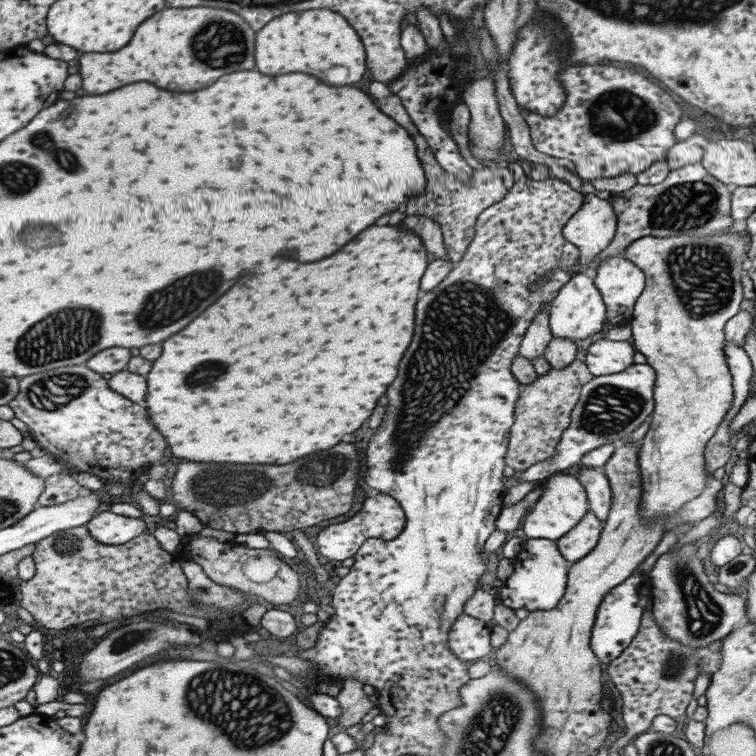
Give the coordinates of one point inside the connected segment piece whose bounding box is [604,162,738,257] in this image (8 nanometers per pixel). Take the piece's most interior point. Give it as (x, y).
(690, 201)

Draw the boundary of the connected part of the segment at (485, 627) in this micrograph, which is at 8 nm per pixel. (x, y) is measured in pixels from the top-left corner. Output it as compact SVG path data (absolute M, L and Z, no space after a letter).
M462 613L448 633L449 649L464 662L491 658L491 632L494 625Z

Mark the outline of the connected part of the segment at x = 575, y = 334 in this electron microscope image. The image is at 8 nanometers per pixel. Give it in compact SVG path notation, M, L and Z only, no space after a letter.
M575 272L571 279L558 291L549 306L549 327L553 338L570 338L577 341L598 334L606 328L606 307L593 277L588 273Z

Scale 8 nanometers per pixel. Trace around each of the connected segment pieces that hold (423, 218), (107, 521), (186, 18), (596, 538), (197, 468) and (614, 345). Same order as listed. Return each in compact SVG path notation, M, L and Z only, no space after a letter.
M392 212L390 214L390 224L402 226L402 228L410 228L410 230L418 232L418 236L426 244L428 252L432 252L437 258L449 258L445 244L443 243L441 226L437 222L434 222L433 218L426 215L406 216L404 212Z
M103 508L85 525L98 544L120 546L141 536L146 530L142 517L120 516Z
M200 6L160 10L158 14L150 16L140 24L140 30L134 34L130 44L120 52L98 52L96 56L80 56L82 88L88 94L106 94L130 82L146 80L170 92L202 90L224 74L254 68L254 38L256 32L238 14L228 10Z
M589 510L575 528L556 542L556 547L566 561L574 564L594 550L600 541L603 526L604 523Z
M336 444L328 450L318 450L286 466L266 466L266 464L202 464L184 462L176 464L170 502L174 500L182 511L197 516L205 527L220 529L234 536L242 534L265 534L267 532L288 532L314 526L322 520L330 520L346 514L354 500L354 489L360 474L360 459L352 444Z
M597 339L590 344L584 355L584 362L595 377L611 375L630 371L635 352L630 341Z

